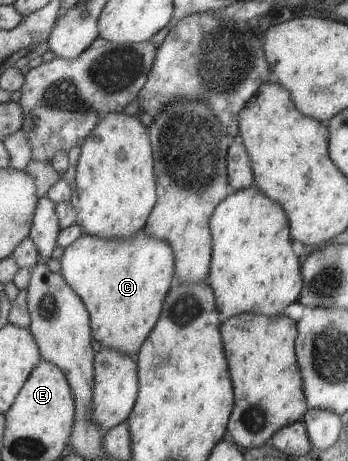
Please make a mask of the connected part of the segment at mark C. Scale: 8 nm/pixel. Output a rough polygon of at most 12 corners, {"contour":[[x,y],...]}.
{"contour":[[82,233],[59,272],[93,339],[133,356],[175,281],[171,246]]}

